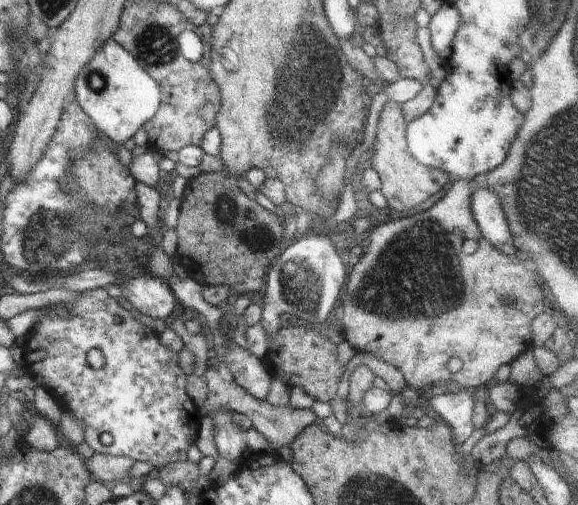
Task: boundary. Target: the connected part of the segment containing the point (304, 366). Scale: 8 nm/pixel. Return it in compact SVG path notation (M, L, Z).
M280 327L277 333L268 336L268 352L261 359L271 378L279 378L286 386L302 387L314 400L332 402L336 397L337 383L348 369L337 357L336 346L328 341L326 336L321 336L319 331L308 330L305 327Z

